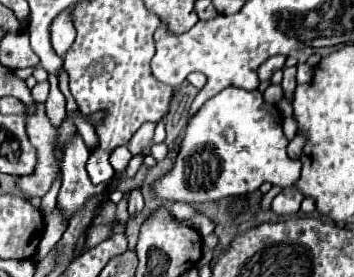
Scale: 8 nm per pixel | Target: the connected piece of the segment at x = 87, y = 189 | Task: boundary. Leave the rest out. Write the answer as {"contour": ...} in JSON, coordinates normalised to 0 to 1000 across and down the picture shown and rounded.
{"contour":[[[218,477],[218,491],[206,491],[195,520],[184,520],[184,563],[172,585],[178,664],[167,686],[161,736],[167,751],[178,751],[189,780],[206,780],[240,736],[246,715],[268,700],[291,700],[302,686],[297,671],[257,664],[240,614],[246,570],[251,570],[251,534],[240,527],[229,484]]]}

